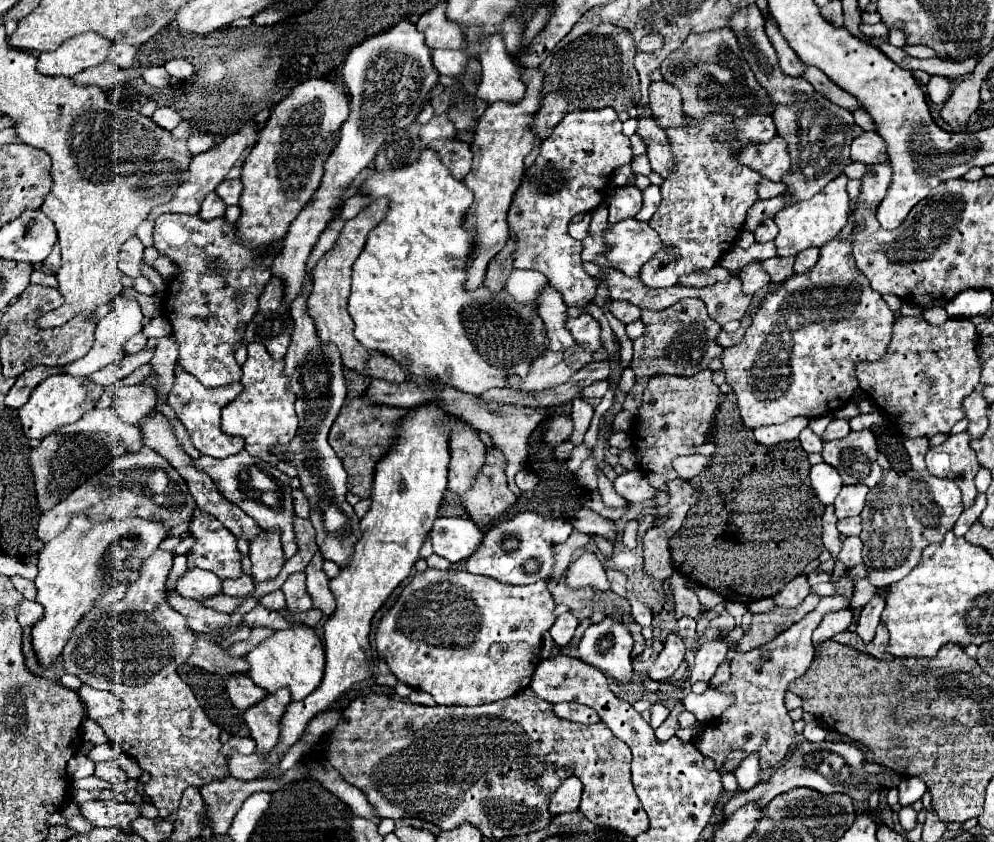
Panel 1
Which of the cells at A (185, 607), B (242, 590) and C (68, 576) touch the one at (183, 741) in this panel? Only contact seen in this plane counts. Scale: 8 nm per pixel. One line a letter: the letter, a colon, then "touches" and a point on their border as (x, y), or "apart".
A: touches (179, 613)
B: apart
C: touches (89, 612)

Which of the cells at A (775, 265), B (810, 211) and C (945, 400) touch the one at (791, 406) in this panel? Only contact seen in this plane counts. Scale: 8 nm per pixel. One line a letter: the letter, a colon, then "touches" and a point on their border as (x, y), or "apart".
A: touches (783, 278)
B: touches (828, 241)
C: touches (889, 341)

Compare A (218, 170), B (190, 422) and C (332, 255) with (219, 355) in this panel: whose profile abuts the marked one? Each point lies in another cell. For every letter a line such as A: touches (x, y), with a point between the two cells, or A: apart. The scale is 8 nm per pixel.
A: touches (177, 213)
B: touches (201, 382)
C: apart

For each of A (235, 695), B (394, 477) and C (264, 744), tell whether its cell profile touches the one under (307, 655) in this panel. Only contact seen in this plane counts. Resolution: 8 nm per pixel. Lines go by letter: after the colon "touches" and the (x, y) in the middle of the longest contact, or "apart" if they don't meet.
A: touches (259, 685)
B: touches (323, 673)
C: touches (280, 689)

